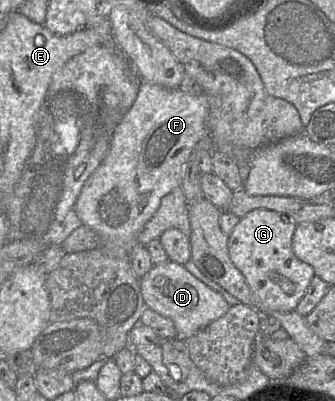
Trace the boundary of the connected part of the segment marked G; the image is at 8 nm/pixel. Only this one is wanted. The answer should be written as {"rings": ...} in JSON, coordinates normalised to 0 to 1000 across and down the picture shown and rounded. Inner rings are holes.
{"rings":[[[773,519],[722,541],[681,589],[684,641],[758,736],[752,768],[779,786],[878,776],[940,686],[931,663],[875,631],[872,596],[884,564],[851,534]]]}

